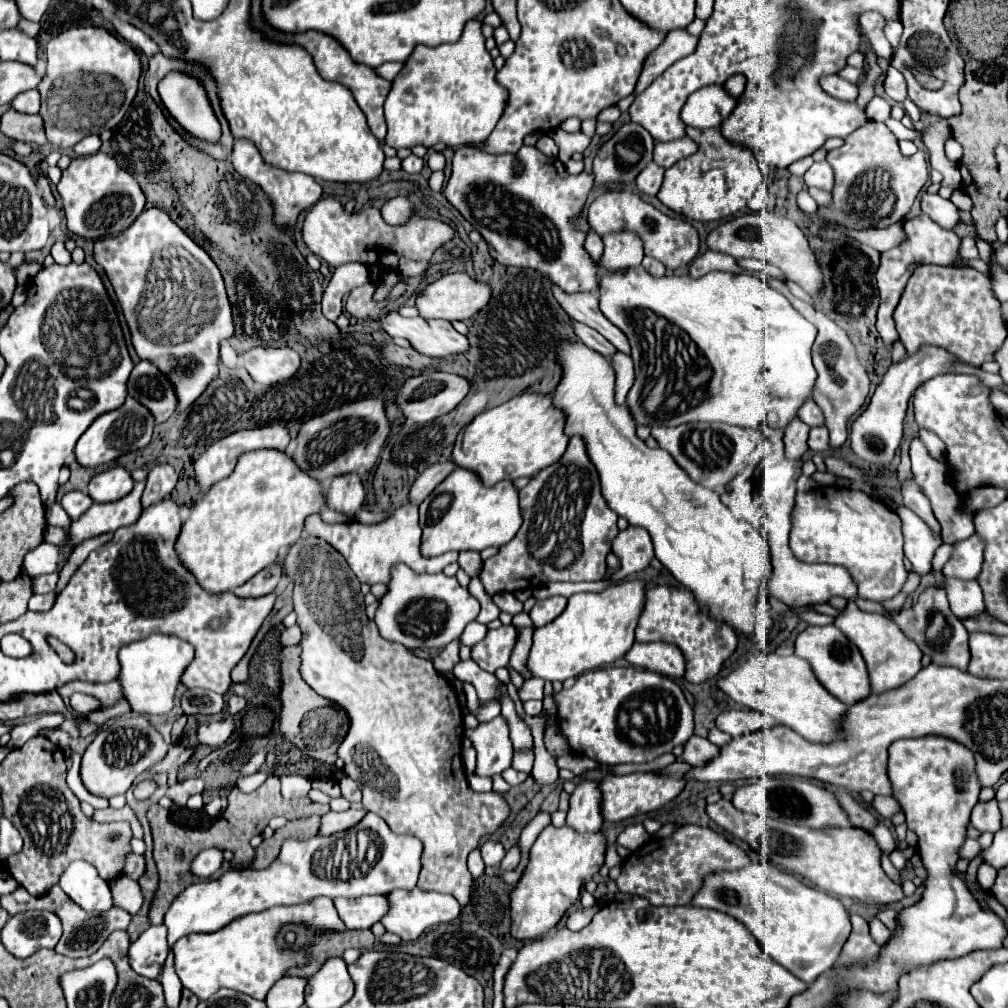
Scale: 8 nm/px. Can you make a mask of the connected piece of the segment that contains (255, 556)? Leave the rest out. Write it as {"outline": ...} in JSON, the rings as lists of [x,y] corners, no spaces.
{"outline":[[[253,450],[239,458],[233,474],[193,500],[191,516],[177,536],[177,558],[205,592],[227,592],[273,564],[279,548],[295,544],[305,516],[317,514],[321,504],[321,484],[299,470],[291,456],[277,450]]]}

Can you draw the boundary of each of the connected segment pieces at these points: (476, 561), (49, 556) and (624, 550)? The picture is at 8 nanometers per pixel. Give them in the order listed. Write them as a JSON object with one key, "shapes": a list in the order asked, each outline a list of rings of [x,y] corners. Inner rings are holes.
{"shapes":[[[[461,552],[457,562],[469,576],[479,576],[481,564],[483,564],[481,558],[479,558],[479,552]]],[[[46,541],[40,544],[39,550],[37,547],[27,553],[23,561],[23,571],[32,578],[57,572],[59,562],[67,560],[70,553],[68,544],[60,547]]],[[[629,526],[627,530],[619,532],[619,536],[613,540],[613,554],[619,558],[625,574],[649,568],[651,560],[655,558],[649,532],[637,526]]]]}

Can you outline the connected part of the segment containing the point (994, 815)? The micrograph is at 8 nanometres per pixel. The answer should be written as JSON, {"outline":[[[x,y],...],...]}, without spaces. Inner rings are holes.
{"outline":[[[995,798],[989,802],[977,802],[971,812],[971,826],[981,832],[997,832],[1001,828],[1001,810]]]}

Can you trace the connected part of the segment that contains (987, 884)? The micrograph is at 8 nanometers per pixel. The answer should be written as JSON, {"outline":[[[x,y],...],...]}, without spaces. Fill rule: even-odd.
{"outline":[[[983,862],[979,866],[979,870],[977,870],[977,880],[979,880],[979,884],[981,884],[983,890],[989,890],[993,886],[995,876],[997,876],[997,870],[991,864],[987,864],[987,862]]]}

